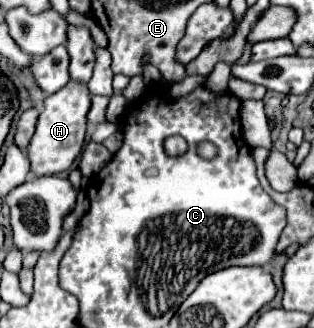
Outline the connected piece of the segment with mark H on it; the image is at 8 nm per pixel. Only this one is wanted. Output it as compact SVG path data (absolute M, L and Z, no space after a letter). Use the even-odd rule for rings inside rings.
M69 81L55 95L45 97L43 111L39 113L39 119L37 119L37 129L27 145L31 173L35 177L57 175L71 167L71 163L77 159L77 155L83 149L89 107L91 107L91 95L87 93L87 85L75 85L75 81Z

